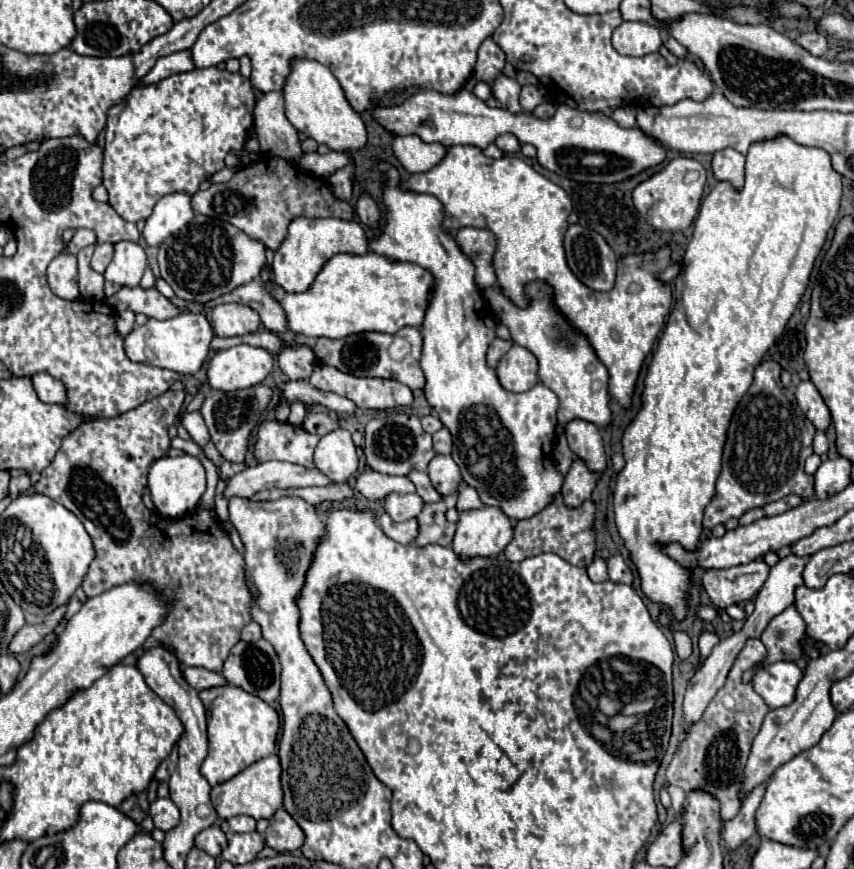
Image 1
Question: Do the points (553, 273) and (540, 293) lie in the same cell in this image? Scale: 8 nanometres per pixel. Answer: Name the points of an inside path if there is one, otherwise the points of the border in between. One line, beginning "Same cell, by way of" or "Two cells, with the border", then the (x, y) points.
Two cells, with the border (501, 292), (516, 306), (524, 309), (531, 304), (527, 287), (535, 281), (546, 283), (552, 287), (553, 301), (556, 308), (568, 322)

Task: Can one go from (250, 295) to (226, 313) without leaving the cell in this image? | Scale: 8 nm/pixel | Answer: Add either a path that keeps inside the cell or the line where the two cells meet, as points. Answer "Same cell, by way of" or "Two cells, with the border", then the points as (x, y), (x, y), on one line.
Two cells, with the border (210, 309), (218, 304), (228, 302), (238, 302), (238, 304), (250, 306), (260, 315), (262, 330)

